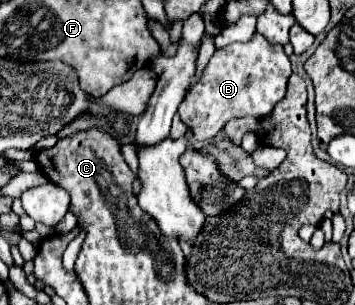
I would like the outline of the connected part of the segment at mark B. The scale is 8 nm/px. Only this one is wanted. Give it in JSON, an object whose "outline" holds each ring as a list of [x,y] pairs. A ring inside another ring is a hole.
{"outline":[[[255,33],[247,43],[231,43],[215,51],[201,79],[179,105],[179,117],[193,131],[197,141],[211,141],[233,117],[269,115],[275,103],[285,97],[289,75],[291,63],[283,53],[283,47],[271,45],[263,35]]]}

